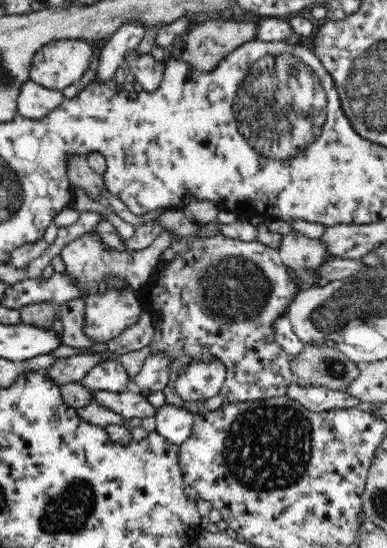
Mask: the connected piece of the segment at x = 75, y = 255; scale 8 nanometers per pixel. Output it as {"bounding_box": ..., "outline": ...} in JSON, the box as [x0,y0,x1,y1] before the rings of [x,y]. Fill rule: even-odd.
{"bounding_box":[59,229,174,294],"outline":[[[163,229],[159,237],[150,246],[142,250],[114,251],[114,249],[108,249],[100,243],[96,231],[89,231],[89,233],[83,233],[79,239],[64,245],[59,256],[65,264],[65,272],[70,275],[71,280],[77,282],[77,286],[81,287],[83,292],[95,294],[100,291],[101,285],[111,275],[117,280],[127,282],[133,290],[139,291],[150,283],[161,253],[169,247],[174,238],[168,229]]]}

